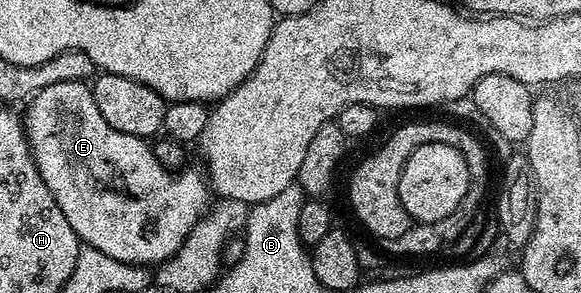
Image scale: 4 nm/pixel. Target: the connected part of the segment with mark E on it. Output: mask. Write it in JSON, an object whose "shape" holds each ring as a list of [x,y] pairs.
{"shape":[[[85,82],[51,84],[51,88],[43,88],[43,92],[28,99],[25,108],[26,110],[23,110],[25,138],[29,141],[29,149],[33,151],[33,159],[39,168],[39,176],[43,176],[43,182],[47,184],[47,188],[51,188],[51,196],[55,196],[55,204],[59,204],[63,216],[67,216],[67,224],[71,224],[71,228],[75,228],[77,237],[88,249],[96,252],[100,257],[102,254],[103,257],[110,258],[113,262],[126,262],[129,266],[150,266],[150,268],[167,261],[171,256],[175,256],[188,233],[191,232],[196,222],[204,217],[211,205],[211,187],[206,175],[200,169],[197,171],[182,168],[174,173],[163,164],[159,164],[159,160],[155,160],[153,147],[146,139],[139,136],[127,136],[123,132],[115,132],[115,128],[111,128],[111,124],[107,124],[107,120],[103,120],[99,107],[95,104],[92,89]]]}

